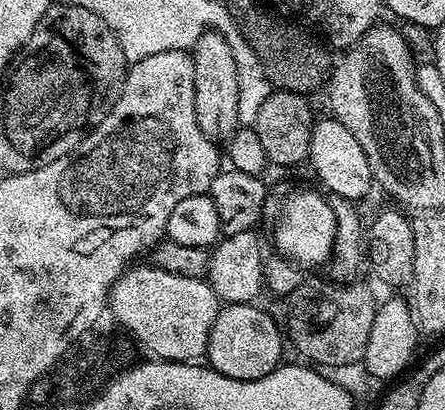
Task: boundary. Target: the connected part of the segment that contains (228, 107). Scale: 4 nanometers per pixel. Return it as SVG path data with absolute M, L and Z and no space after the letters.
M207 30L191 48L194 64L194 112L202 132L213 140L227 140L240 126L238 120L238 68L230 44L215 30Z

